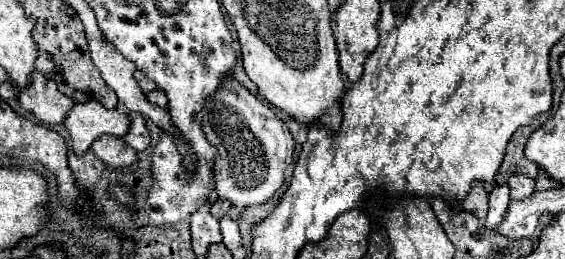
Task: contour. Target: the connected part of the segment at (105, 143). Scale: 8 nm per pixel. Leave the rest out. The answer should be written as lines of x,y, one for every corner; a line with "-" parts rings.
104,136
92,144
94,154
112,166
130,166
136,160
136,150
132,150
122,138
118,136

